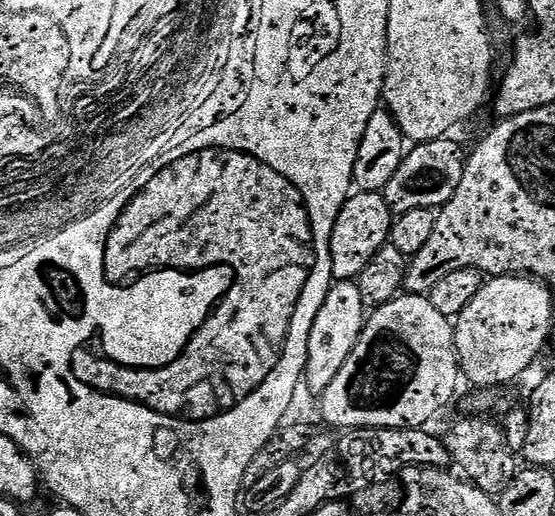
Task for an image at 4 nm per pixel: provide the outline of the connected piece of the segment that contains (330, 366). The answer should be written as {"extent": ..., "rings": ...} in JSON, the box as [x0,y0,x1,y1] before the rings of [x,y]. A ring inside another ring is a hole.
{"extent":[303,280,367,396],"rings":[[[337,280],[329,287],[327,298],[311,324],[311,336],[307,340],[307,364],[303,375],[304,385],[320,396],[335,378],[335,372],[343,368],[343,360],[351,356],[351,348],[359,340],[361,330],[365,326],[367,307],[363,304],[363,296],[359,296],[356,281]]]}

